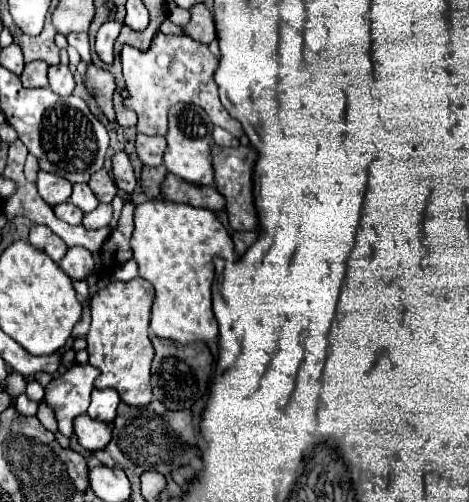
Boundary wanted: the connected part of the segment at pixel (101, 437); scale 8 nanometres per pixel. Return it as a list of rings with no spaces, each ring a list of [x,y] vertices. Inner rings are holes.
[[[87,414],[77,416],[73,422],[73,428],[79,444],[89,452],[101,450],[111,440],[111,432],[113,432],[113,424],[93,420]]]

